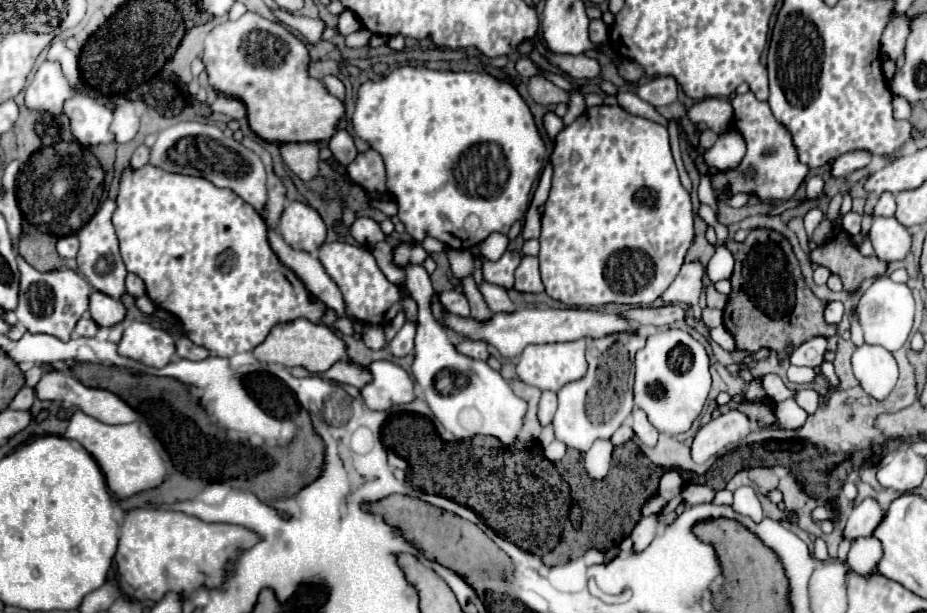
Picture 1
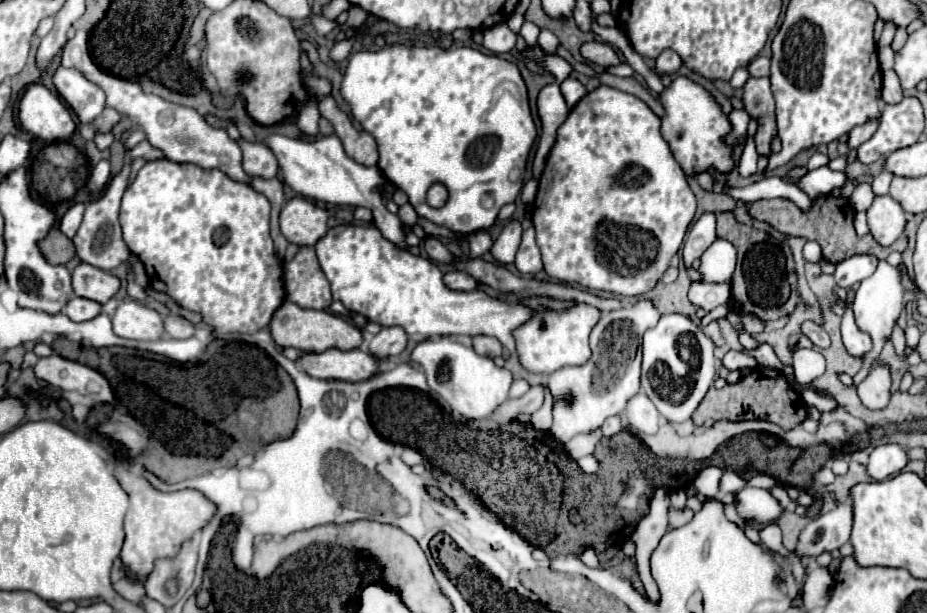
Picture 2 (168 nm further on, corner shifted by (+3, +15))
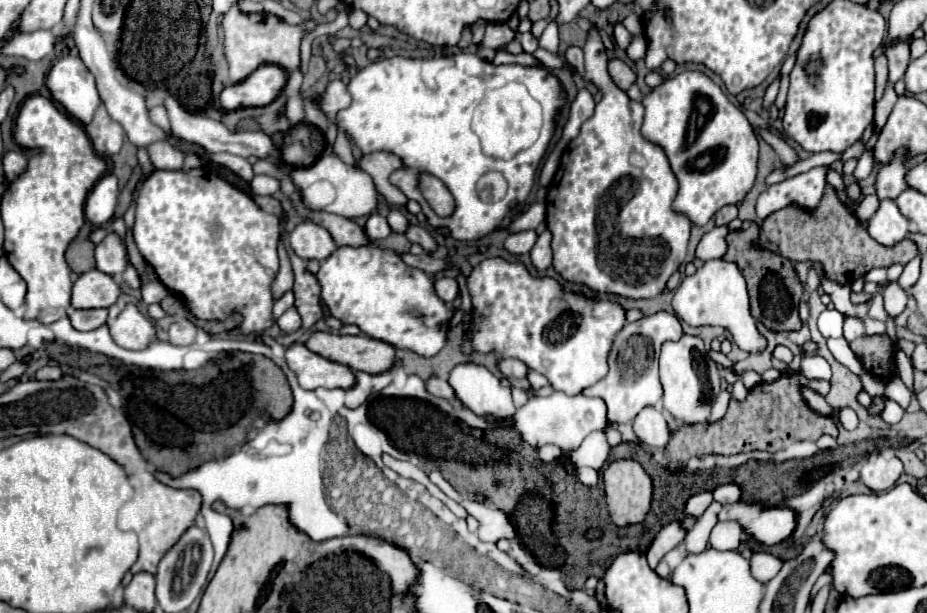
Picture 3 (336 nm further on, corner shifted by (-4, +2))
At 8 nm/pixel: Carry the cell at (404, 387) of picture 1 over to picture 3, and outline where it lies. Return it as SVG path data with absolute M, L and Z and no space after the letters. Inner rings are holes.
M300 342L288 346L284 358L288 368L296 374L298 384L306 390L316 390L318 386L350 388L354 382L354 374L352 370L348 370L348 366L340 366L338 362L326 360Z

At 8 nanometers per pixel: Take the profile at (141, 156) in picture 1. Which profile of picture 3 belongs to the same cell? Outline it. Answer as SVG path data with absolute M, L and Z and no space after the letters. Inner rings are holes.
M112 232L104 242L96 246L96 268L104 274L122 274L126 268L126 250L120 238Z

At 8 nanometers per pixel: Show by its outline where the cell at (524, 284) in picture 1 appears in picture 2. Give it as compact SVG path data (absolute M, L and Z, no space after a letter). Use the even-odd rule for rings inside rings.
M527 229L523 231L523 239L521 239L521 247L517 251L517 259L515 259L515 267L523 273L523 275L535 275L543 269L541 263L541 251L535 243L535 229Z

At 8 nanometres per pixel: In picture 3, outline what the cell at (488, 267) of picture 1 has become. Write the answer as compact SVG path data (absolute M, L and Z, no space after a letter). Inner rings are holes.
M524 230L524 232L516 232L516 234L510 234L504 242L504 248L510 252L510 254L528 254L536 242L538 234L534 230Z

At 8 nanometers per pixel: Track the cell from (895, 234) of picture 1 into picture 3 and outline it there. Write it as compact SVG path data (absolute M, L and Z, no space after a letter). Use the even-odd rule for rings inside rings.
M880 200L878 210L868 220L868 234L884 246L894 246L902 242L908 234L908 228L910 222L900 214L894 200Z

